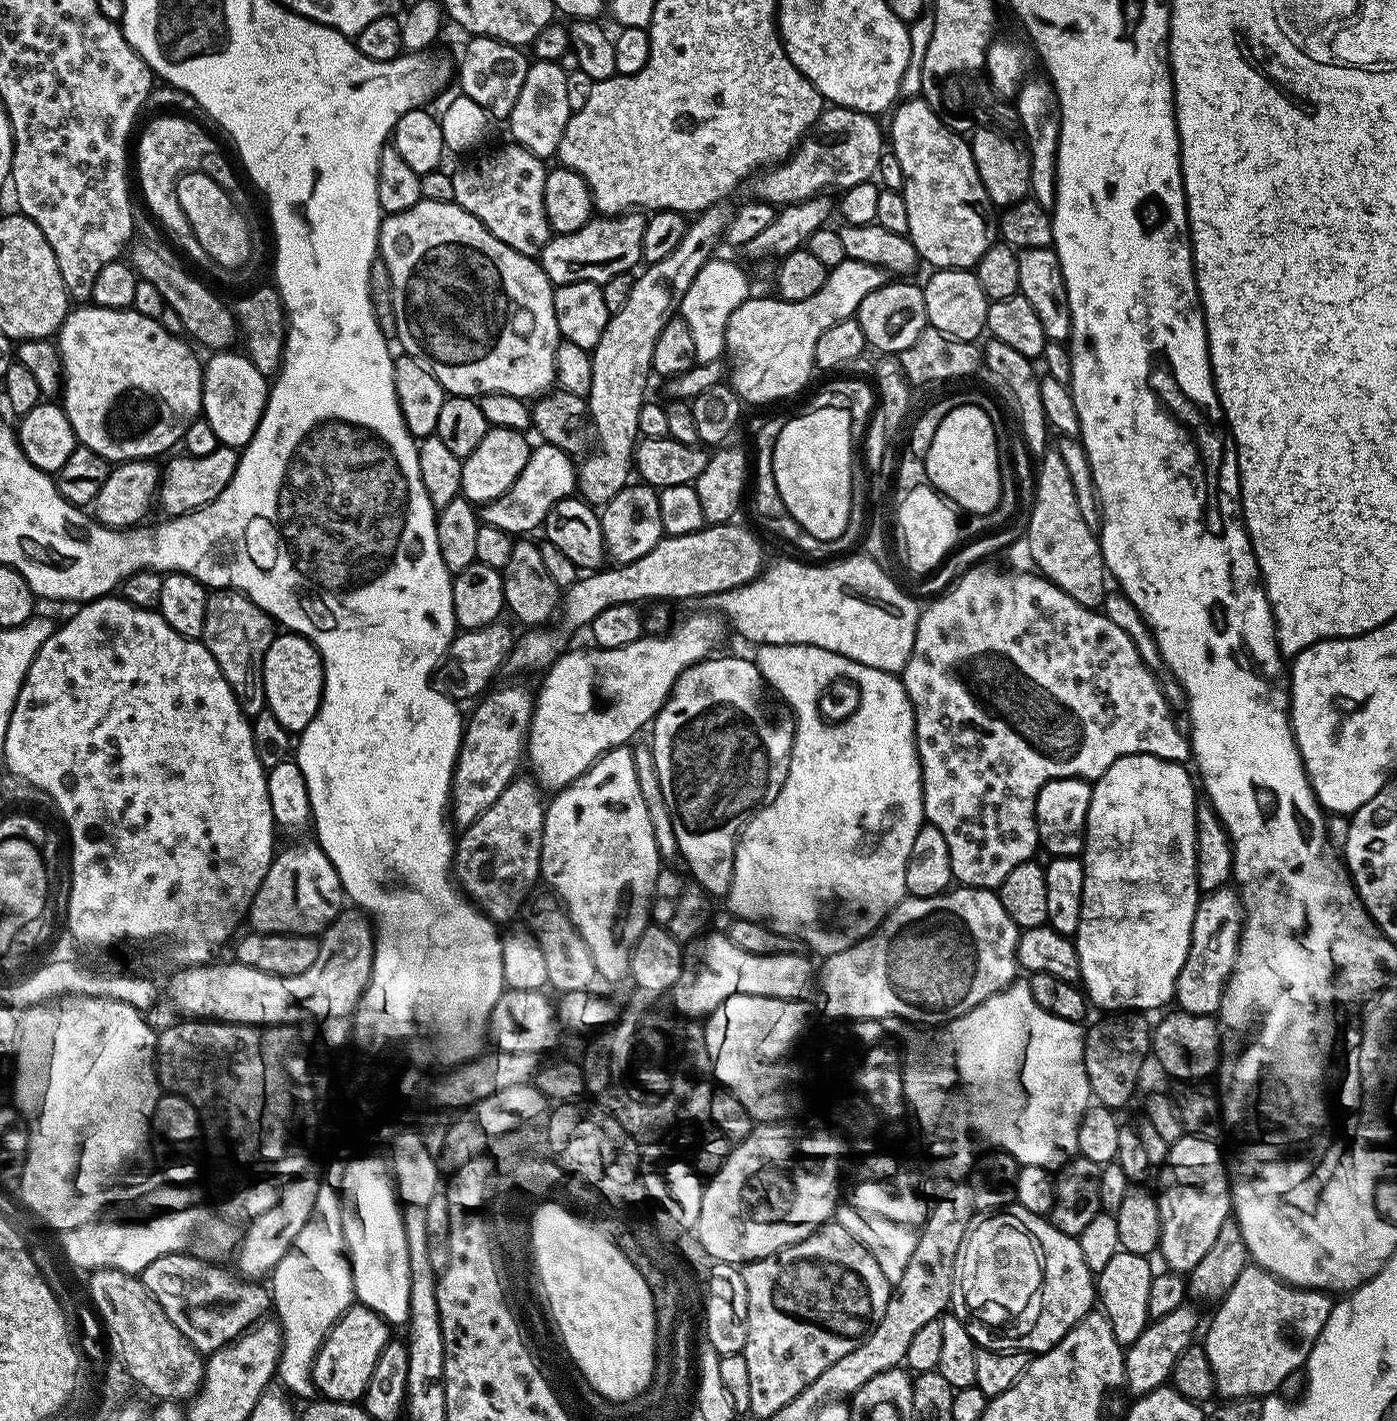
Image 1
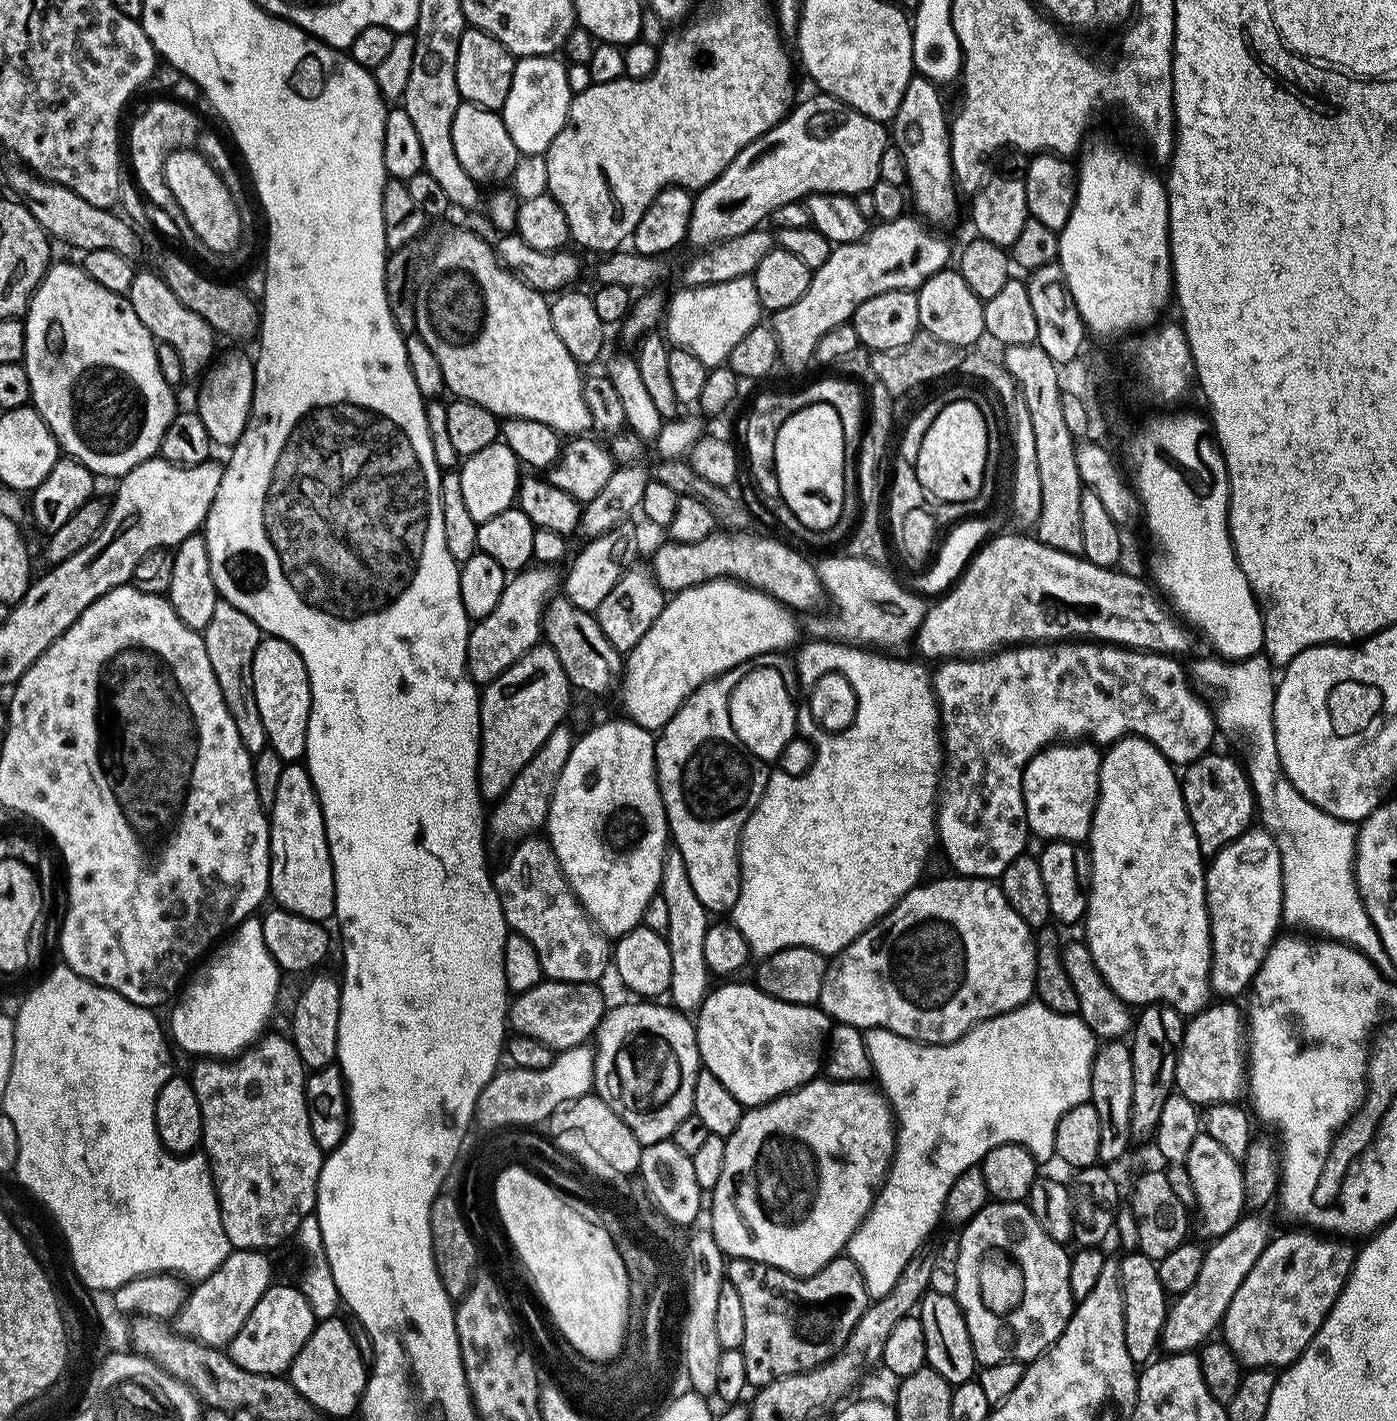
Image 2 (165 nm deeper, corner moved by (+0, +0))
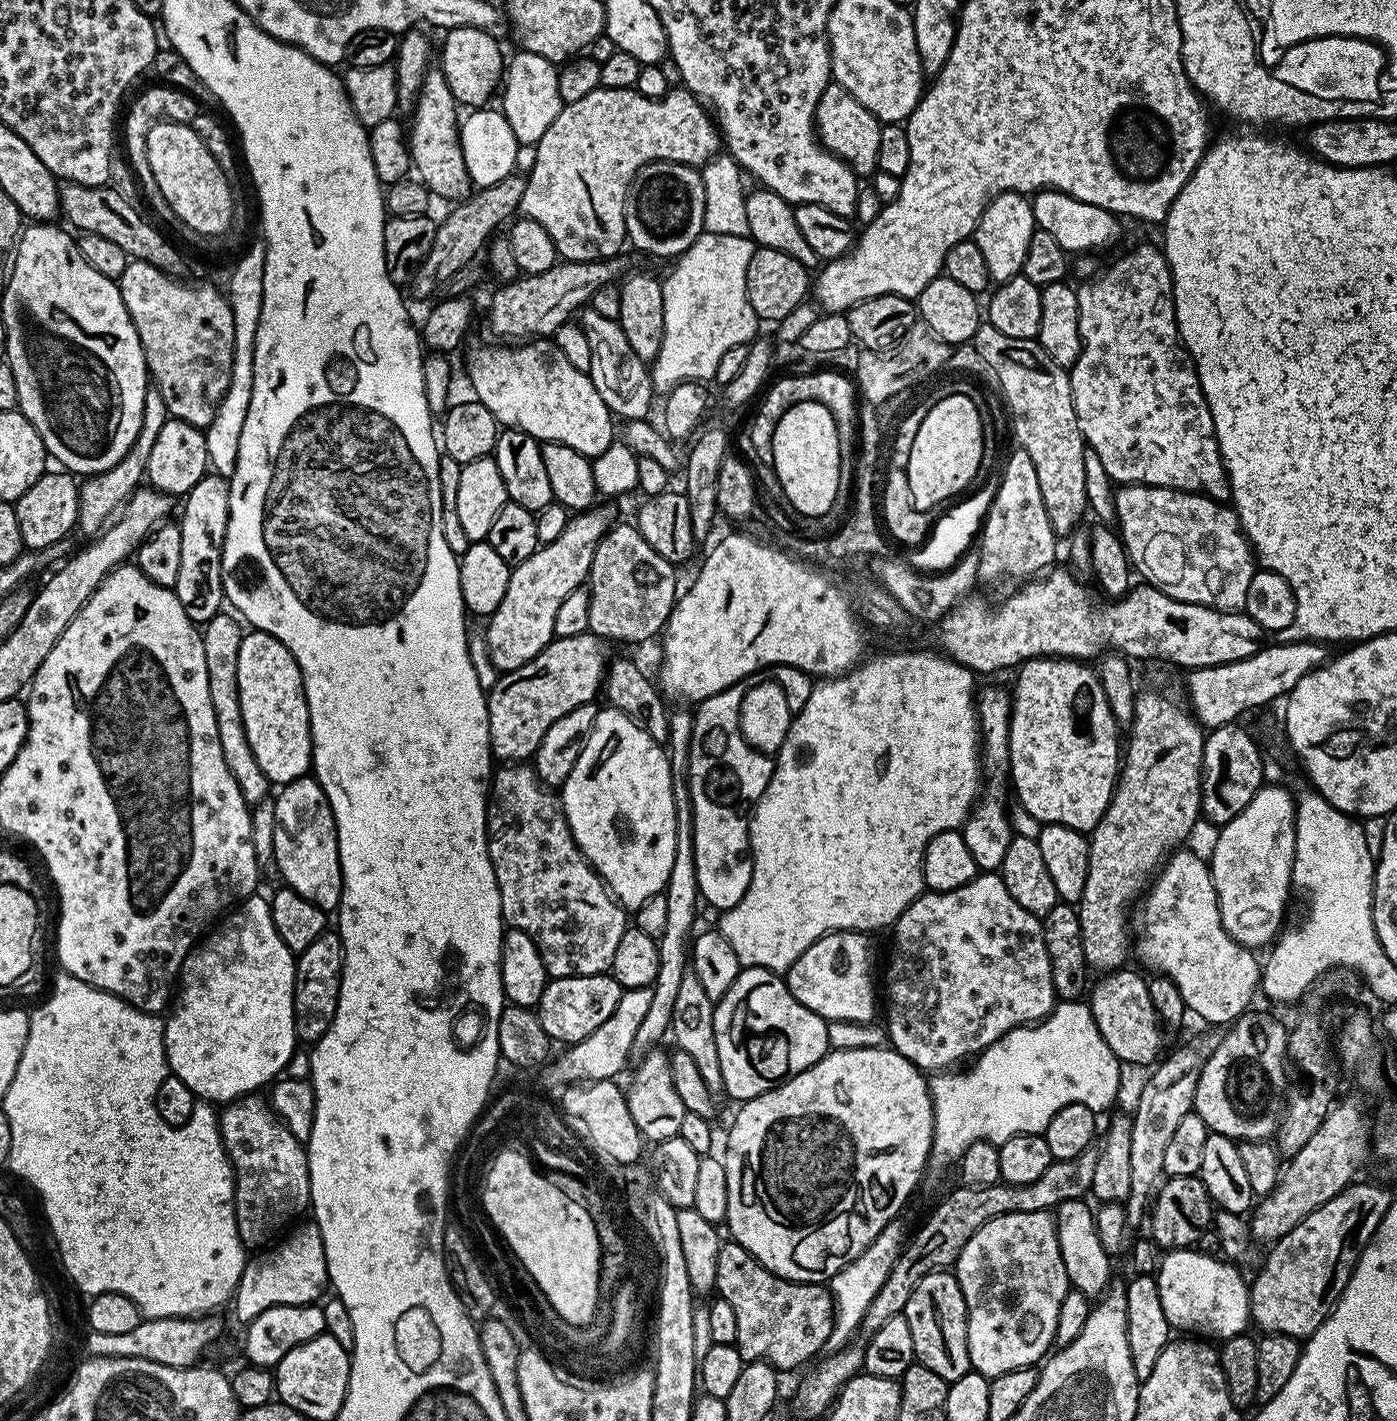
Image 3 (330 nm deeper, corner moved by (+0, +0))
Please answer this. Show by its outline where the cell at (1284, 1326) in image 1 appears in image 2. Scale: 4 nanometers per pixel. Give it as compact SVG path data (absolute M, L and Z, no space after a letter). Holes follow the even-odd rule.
M1292 1230L1281 1236L1273 1235L1262 1250L1258 1262L1254 1262L1254 1270L1246 1274L1242 1286L1230 1298L1230 1306L1222 1321L1222 1339L1234 1352L1234 1358L1245 1369L1271 1368L1283 1370L1298 1359L1310 1346L1314 1334L1328 1317L1328 1311L1334 1306L1338 1294L1348 1281L1352 1272L1352 1264L1356 1260L1357 1249L1351 1248L1344 1238L1333 1238L1315 1230Z

